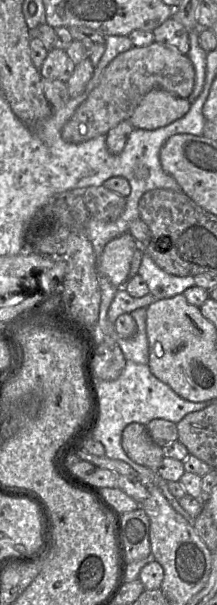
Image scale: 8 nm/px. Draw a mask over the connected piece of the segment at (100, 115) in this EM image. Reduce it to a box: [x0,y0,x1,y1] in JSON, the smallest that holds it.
[61,41,194,144]

